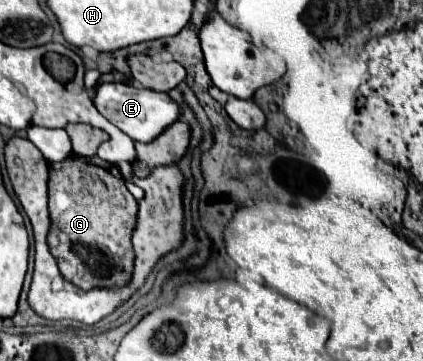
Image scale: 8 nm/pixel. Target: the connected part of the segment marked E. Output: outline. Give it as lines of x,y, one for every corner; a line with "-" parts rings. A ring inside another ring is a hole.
103,83
97,89
93,103
105,119
109,119
113,125
123,129
133,141
139,143
149,143
151,139
155,139
155,135
159,135
159,131
163,133
181,115
179,105
167,93
147,91
143,87
125,85
125,83

